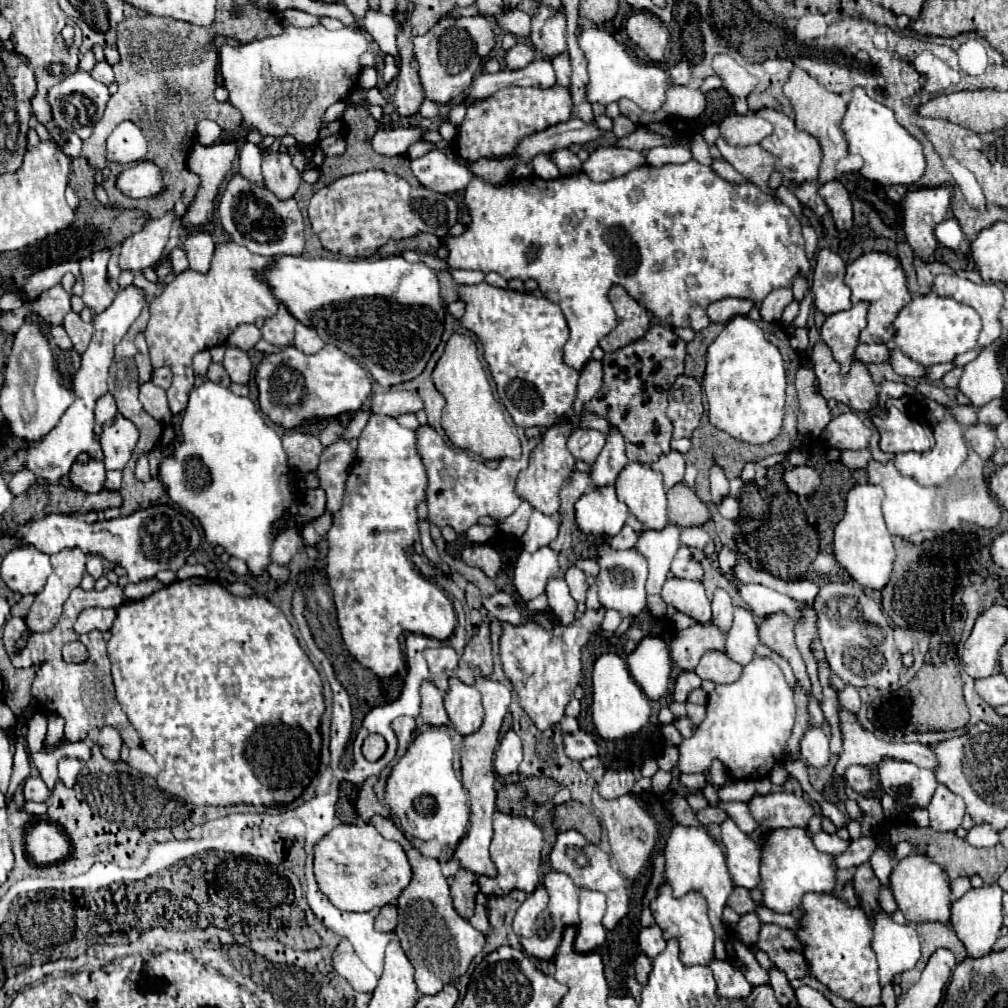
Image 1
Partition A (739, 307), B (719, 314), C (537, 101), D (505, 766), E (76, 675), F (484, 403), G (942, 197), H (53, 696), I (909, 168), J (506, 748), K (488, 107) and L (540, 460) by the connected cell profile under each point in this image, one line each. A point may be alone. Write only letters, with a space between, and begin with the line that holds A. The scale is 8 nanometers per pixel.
A B
C K
D J
E H
F
G
I
L

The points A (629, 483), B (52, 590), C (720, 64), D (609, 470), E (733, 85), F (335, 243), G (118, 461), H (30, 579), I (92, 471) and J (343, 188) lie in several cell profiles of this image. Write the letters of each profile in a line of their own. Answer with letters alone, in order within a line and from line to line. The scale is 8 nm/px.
A
B
C E
D
F J
G
H
I

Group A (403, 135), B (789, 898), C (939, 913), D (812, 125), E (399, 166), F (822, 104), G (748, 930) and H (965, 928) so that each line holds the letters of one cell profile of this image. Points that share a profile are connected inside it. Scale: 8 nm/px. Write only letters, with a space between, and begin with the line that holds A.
A
B
C
D F
E
G
H

